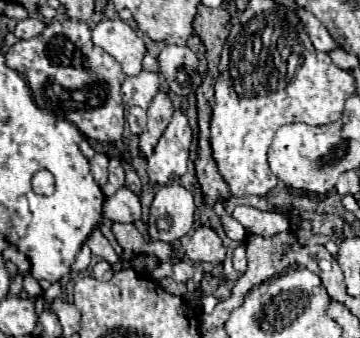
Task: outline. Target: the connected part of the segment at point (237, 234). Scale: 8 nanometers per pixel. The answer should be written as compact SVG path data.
M218 201L213 206L214 211L219 216L222 227L226 235L234 241L243 242L246 239L244 235L243 226L235 220L232 216L228 215L225 211L222 202Z

